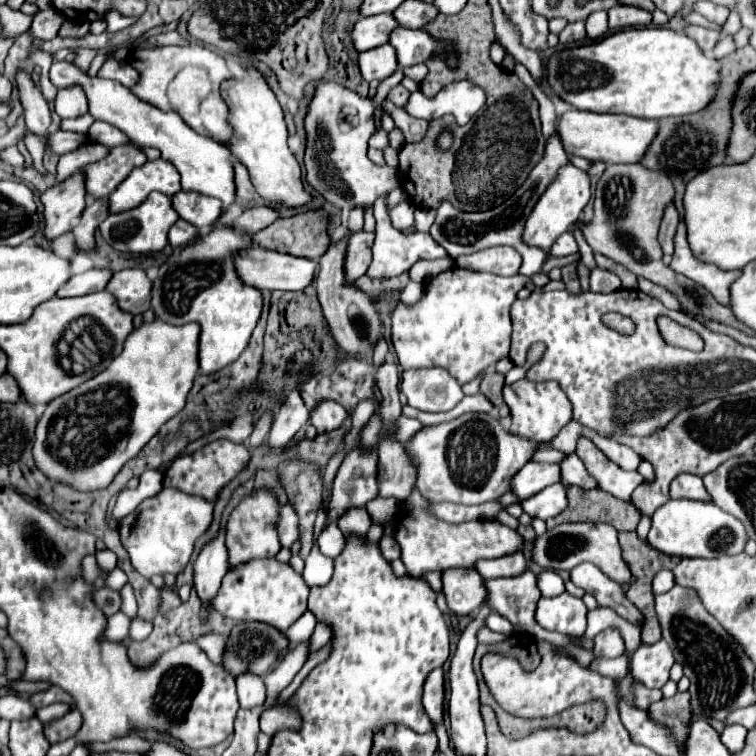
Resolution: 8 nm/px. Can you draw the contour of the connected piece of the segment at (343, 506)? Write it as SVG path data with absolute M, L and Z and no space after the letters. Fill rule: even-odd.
M355 448L345 456L333 482L325 524L335 524L351 508L365 506L369 500L377 498L375 462L377 452L361 452Z

